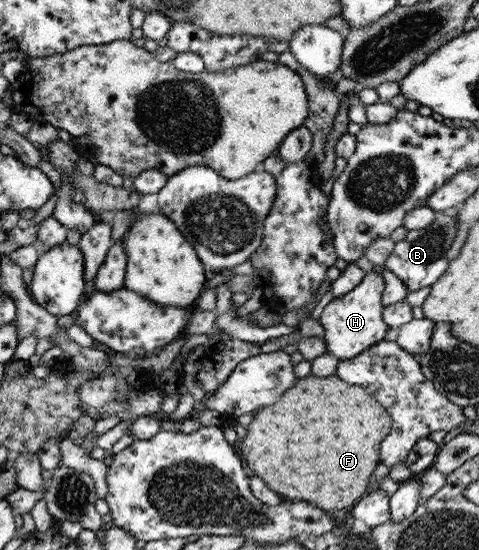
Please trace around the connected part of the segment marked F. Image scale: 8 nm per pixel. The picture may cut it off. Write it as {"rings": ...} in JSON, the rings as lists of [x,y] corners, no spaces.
{"rings":[[[308,376],[282,394],[282,398],[262,408],[252,424],[248,436],[242,442],[242,456],[248,468],[260,476],[270,490],[284,494],[294,500],[310,500],[324,510],[348,508],[360,500],[372,478],[372,472],[380,464],[380,442],[392,430],[392,419],[388,411],[364,388],[340,380],[338,376],[320,378]]]}

